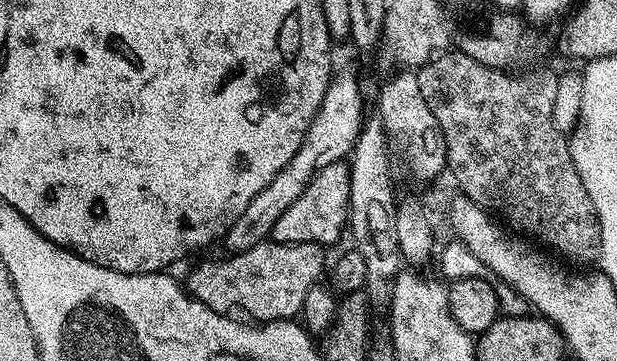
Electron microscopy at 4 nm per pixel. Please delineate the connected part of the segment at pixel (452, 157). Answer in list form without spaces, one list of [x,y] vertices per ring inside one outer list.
[[[468,51],[449,52],[442,52],[432,61],[420,66],[416,74],[423,97],[427,99],[427,104],[442,129],[443,139],[446,141],[445,164],[448,172],[453,172],[453,177],[461,188],[458,190],[482,209],[494,214],[502,213],[507,220],[526,229],[521,231],[530,238],[538,237],[533,239],[542,246],[550,245],[545,247],[554,254],[562,253],[573,261],[596,262],[601,256],[599,219],[595,215],[591,195],[587,195],[587,187],[583,187],[579,171],[575,171],[566,134],[553,118],[558,74],[549,69],[537,69],[534,73],[492,69]]]

